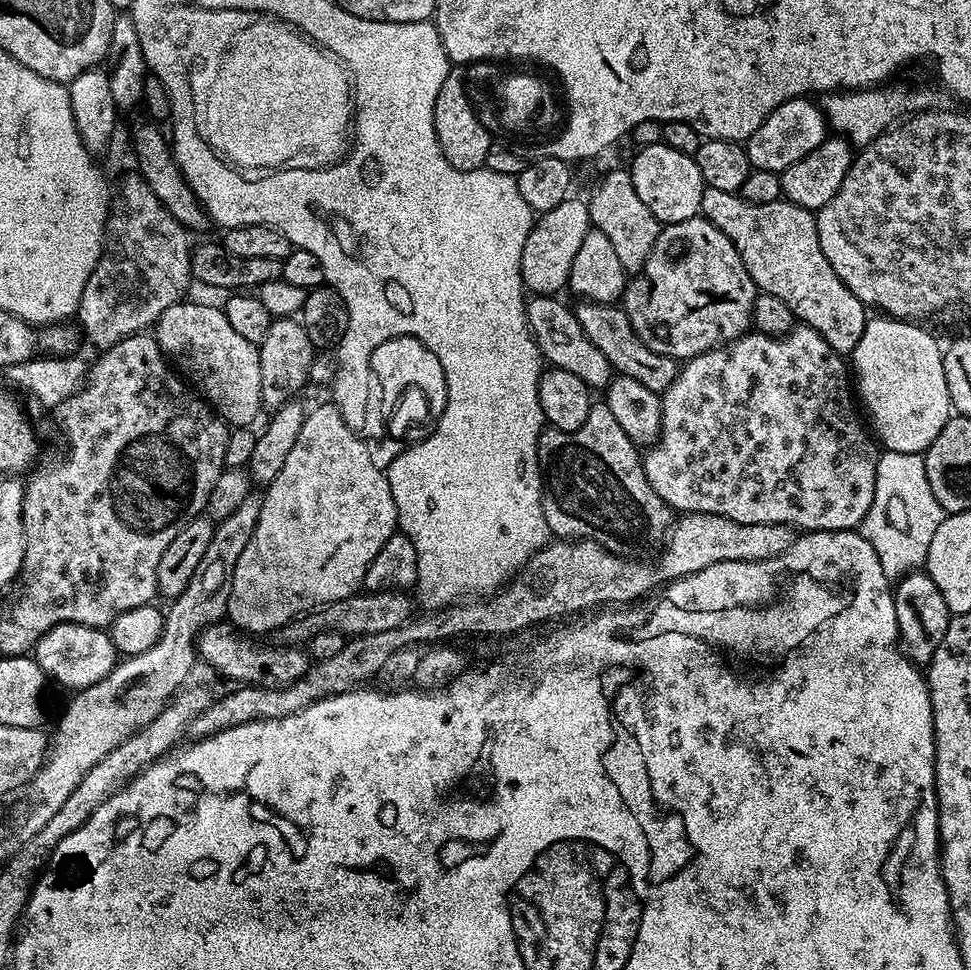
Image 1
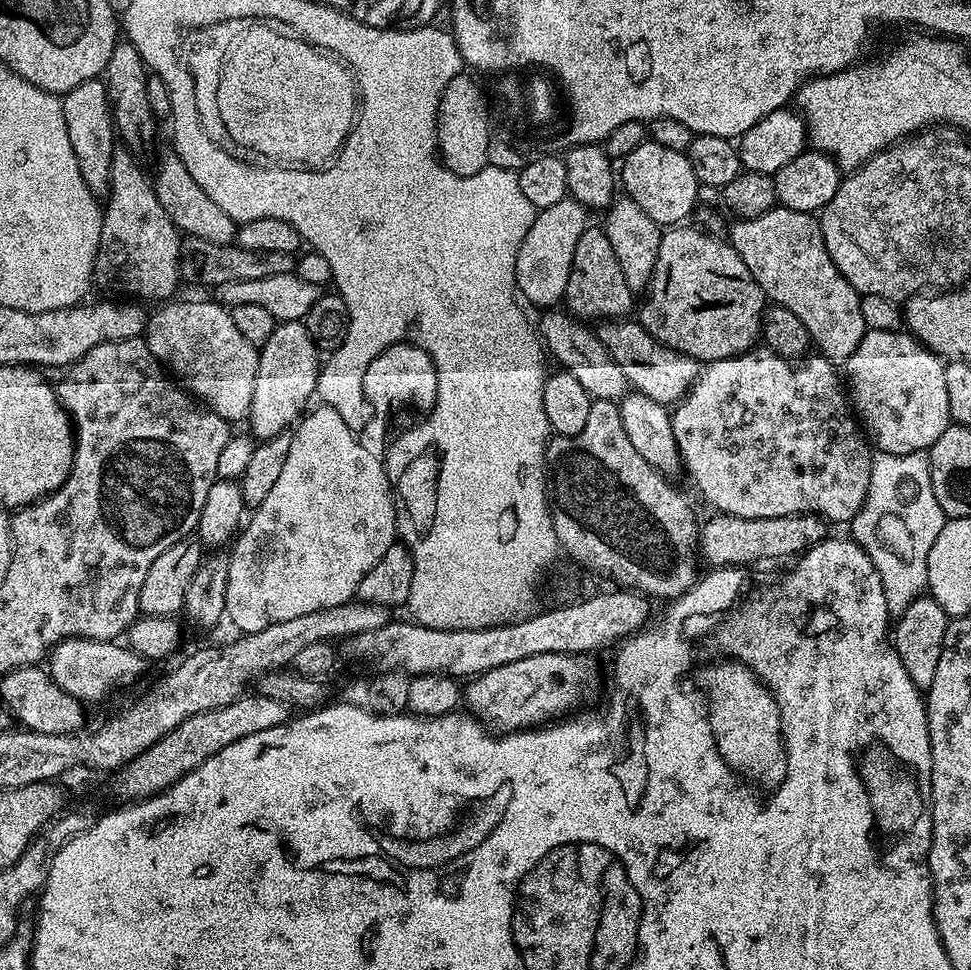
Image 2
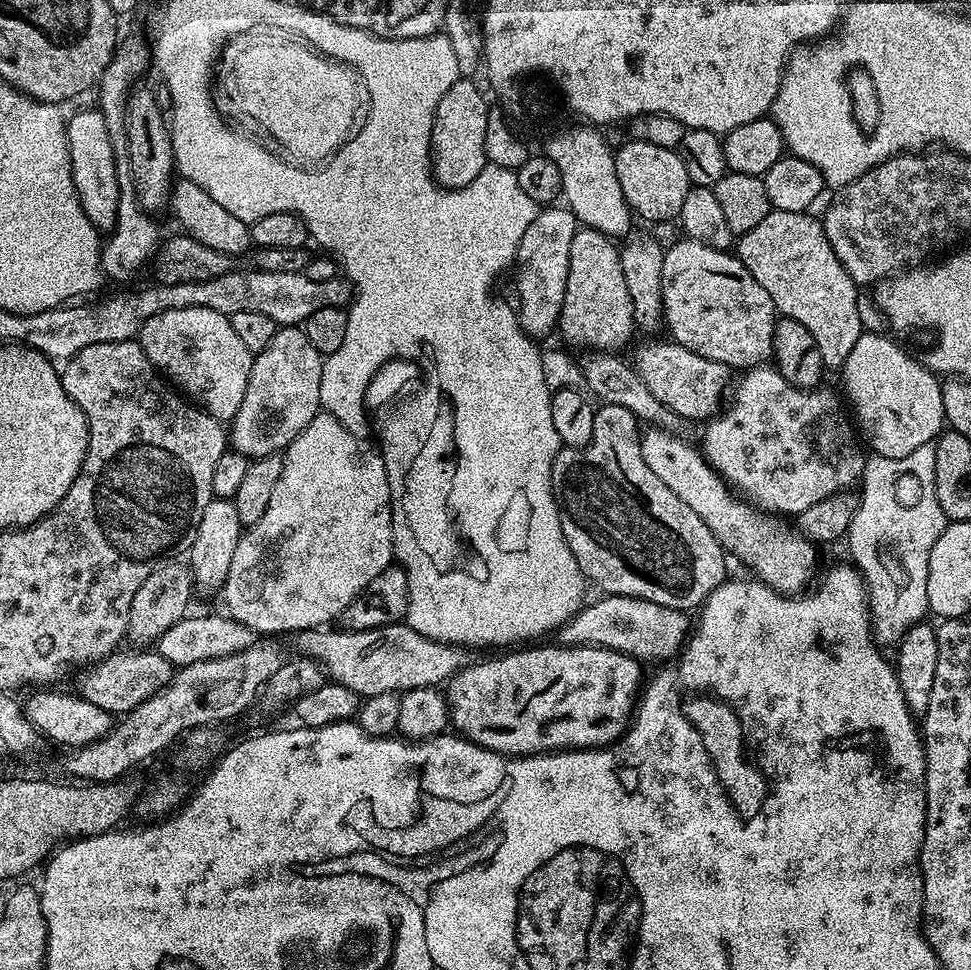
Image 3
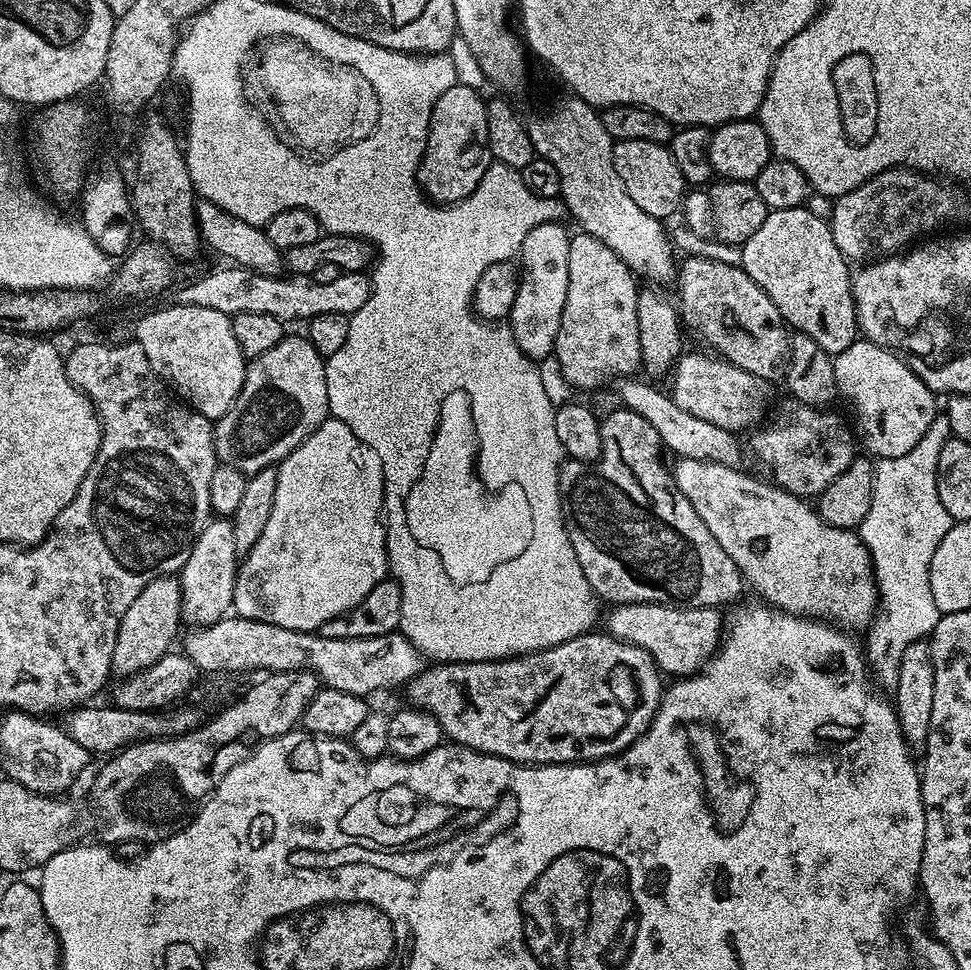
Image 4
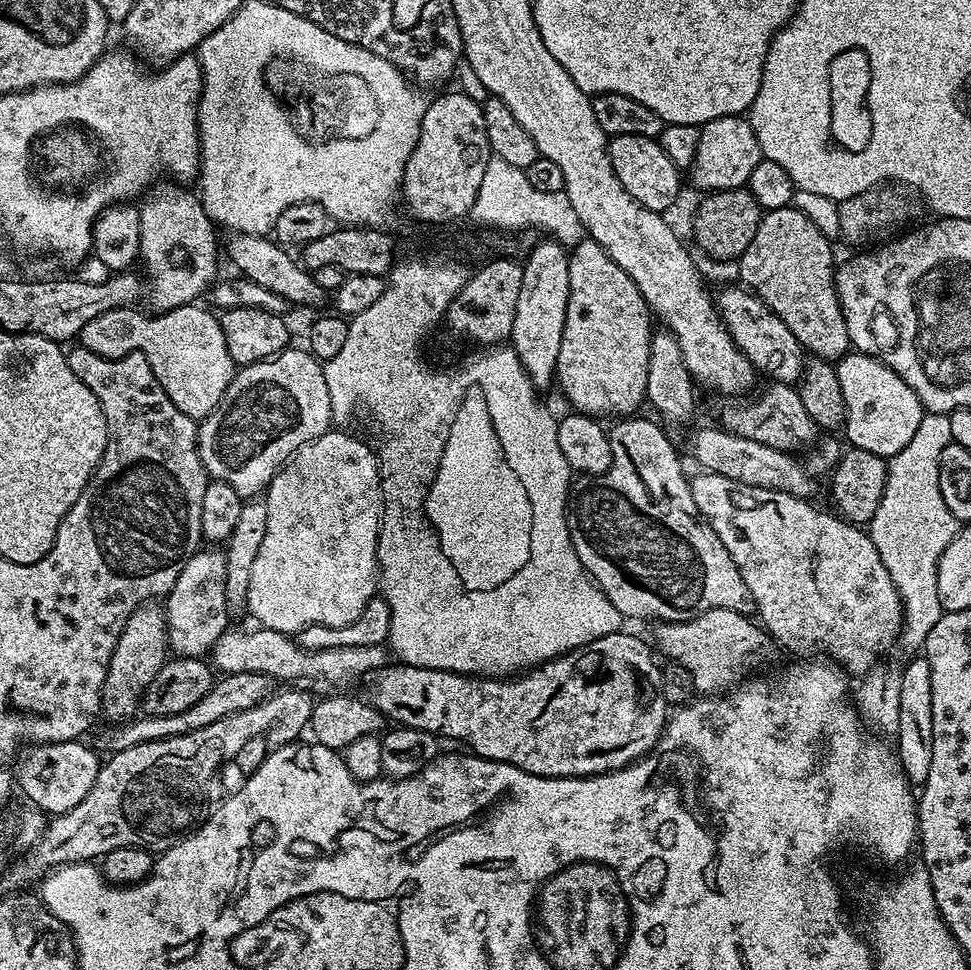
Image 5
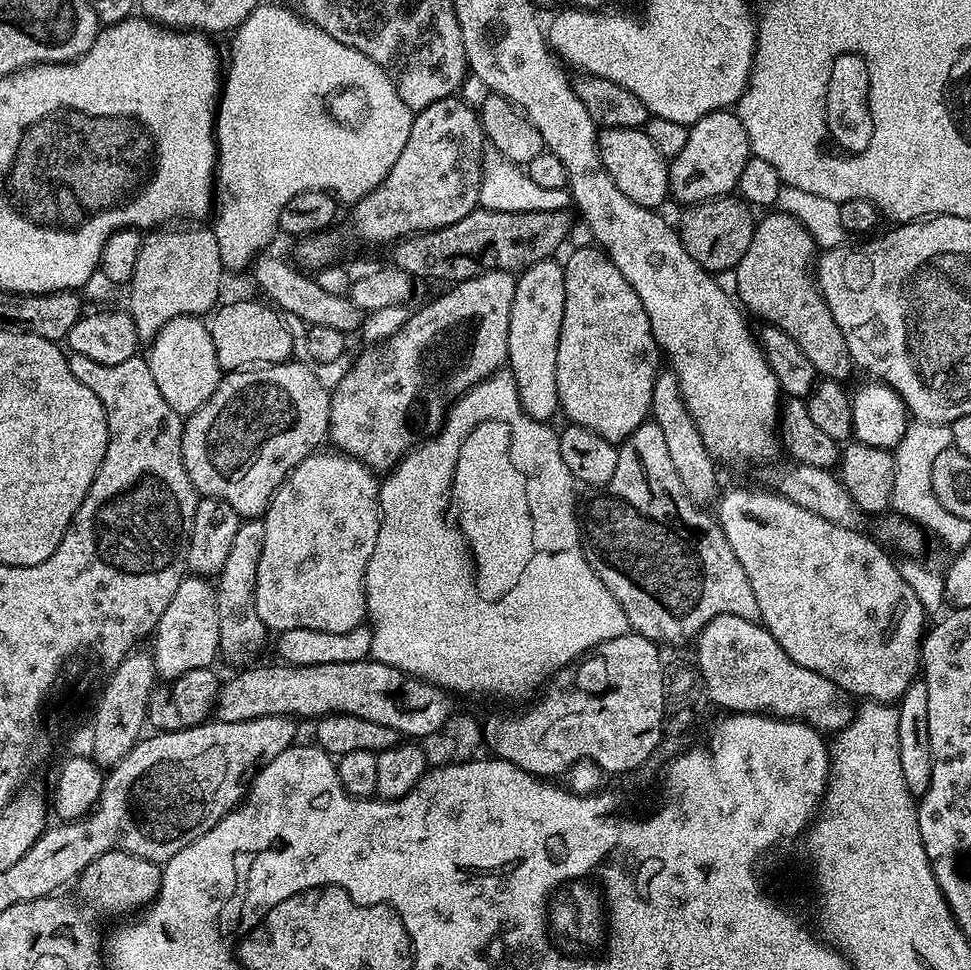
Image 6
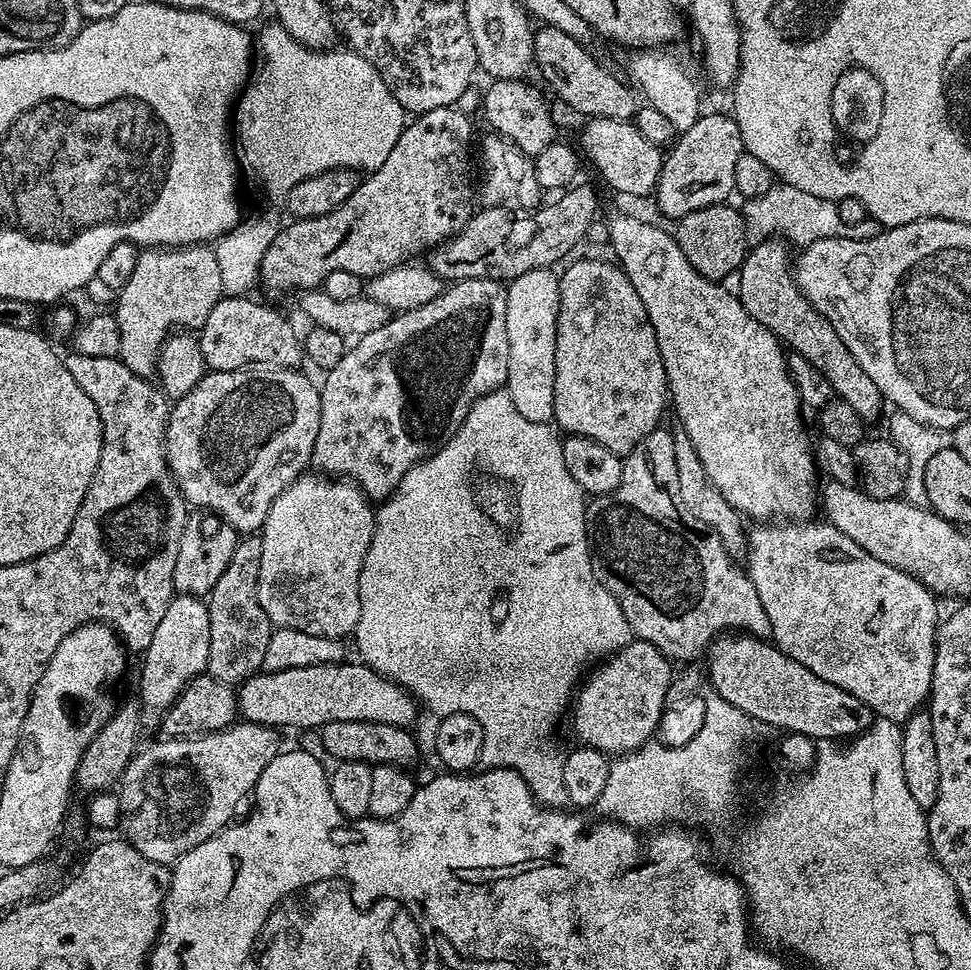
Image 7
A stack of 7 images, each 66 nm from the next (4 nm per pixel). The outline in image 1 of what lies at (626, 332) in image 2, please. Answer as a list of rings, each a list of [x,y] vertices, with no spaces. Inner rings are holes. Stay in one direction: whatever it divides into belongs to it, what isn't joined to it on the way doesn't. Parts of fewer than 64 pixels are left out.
[[[580,300],[575,305],[574,311],[578,318],[578,326],[582,326],[582,331],[602,354],[606,354],[606,362],[617,372],[630,378],[638,378],[642,386],[654,390],[658,394],[674,382],[678,371],[677,361],[671,360],[666,354],[658,354],[638,338],[638,334],[632,332],[630,322],[626,318],[623,307],[615,303],[596,304],[593,300]]]

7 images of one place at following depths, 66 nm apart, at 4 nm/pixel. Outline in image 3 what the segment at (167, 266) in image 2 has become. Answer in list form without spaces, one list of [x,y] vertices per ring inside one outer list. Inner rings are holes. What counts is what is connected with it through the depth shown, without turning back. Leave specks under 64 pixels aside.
[[[128,36],[116,45],[116,53],[106,66],[106,70],[100,76],[98,93],[100,101],[98,107],[102,118],[106,118],[106,130],[110,133],[110,146],[114,150],[114,162],[118,170],[118,186],[120,197],[118,198],[118,218],[112,231],[107,233],[100,249],[100,267],[103,275],[112,280],[132,280],[144,267],[149,267],[150,261],[155,257],[157,248],[162,243],[160,228],[156,225],[157,217],[140,205],[140,199],[136,196],[134,178],[130,170],[130,145],[126,139],[126,106],[128,94],[132,91],[136,80],[144,71],[150,68],[150,52],[148,56],[148,44],[140,36]]]

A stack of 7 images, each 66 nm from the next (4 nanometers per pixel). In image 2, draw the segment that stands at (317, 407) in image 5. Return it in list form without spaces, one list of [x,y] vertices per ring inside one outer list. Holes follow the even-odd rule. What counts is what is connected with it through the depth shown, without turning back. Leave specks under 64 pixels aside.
[[[299,320],[277,323],[274,334],[270,334],[259,353],[258,374],[254,378],[254,402],[250,413],[250,432],[257,441],[262,441],[285,435],[305,415],[306,409],[313,403],[312,396],[314,400],[317,395],[316,383],[320,377],[322,356],[306,326]]]

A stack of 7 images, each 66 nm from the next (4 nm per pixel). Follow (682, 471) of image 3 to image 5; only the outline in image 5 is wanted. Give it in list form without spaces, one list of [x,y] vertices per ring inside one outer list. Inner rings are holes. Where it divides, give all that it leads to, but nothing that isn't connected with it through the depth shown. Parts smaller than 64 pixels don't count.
[[[701,471],[699,475],[696,477],[693,475],[690,480],[694,506],[698,506],[698,510],[708,521],[709,526],[714,530],[714,534],[718,534],[718,538],[722,538],[722,546],[726,546],[726,550],[730,550],[730,558],[738,566],[738,570],[742,574],[742,582],[746,582],[746,586],[756,603],[755,615],[769,637],[779,647],[781,644],[782,647],[789,648],[792,652],[804,652],[800,654],[812,654],[815,653],[812,652],[815,648],[821,648],[828,655],[825,657],[829,661],[835,662],[848,674],[853,674],[852,672],[864,674],[869,668],[873,667],[878,660],[876,655],[883,650],[884,644],[891,645],[900,634],[900,628],[904,625],[904,602],[901,600],[886,566],[882,566],[882,558],[867,531],[863,527],[849,523],[831,511],[828,513],[823,512],[820,508],[815,508],[815,503],[797,496],[791,496],[778,490],[766,490],[758,486],[746,486],[742,482],[734,482],[734,478],[722,478],[713,472]]]

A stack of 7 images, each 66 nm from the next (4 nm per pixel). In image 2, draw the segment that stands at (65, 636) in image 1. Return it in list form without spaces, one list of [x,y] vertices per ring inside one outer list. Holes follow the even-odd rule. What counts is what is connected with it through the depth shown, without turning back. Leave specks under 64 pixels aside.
[[[71,636],[68,640],[58,642],[46,657],[46,671],[54,683],[62,686],[66,694],[81,702],[100,700],[103,696],[110,695],[119,684],[134,683],[143,674],[144,667],[144,657],[123,643],[110,640],[83,640],[80,636]]]

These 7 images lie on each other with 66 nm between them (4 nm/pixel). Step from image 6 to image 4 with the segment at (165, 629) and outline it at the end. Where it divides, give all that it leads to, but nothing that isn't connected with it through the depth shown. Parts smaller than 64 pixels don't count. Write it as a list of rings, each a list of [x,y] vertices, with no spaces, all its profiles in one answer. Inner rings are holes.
[[[209,519],[190,550],[190,558],[186,558],[178,573],[182,594],[180,614],[185,625],[205,628],[224,619],[233,611],[232,599],[237,567],[238,553],[234,546],[231,519]]]

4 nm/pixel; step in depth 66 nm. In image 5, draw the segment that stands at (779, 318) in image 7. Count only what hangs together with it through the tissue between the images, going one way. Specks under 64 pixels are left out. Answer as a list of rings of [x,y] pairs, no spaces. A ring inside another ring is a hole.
[[[779,208],[761,215],[758,234],[740,255],[738,267],[739,283],[786,322],[805,353],[835,362],[848,355],[852,343],[836,293],[837,265],[832,264],[832,246],[833,241],[824,237],[802,210]]]

